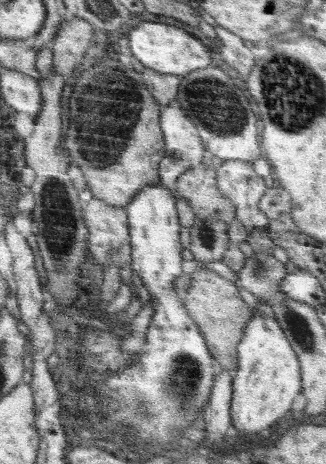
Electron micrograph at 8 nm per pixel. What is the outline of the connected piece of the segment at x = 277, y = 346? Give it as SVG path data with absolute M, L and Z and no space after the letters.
M261 302L238 344L237 367L233 371L231 425L238 434L260 433L282 419L300 393L300 364L286 334L275 318L273 308Z

